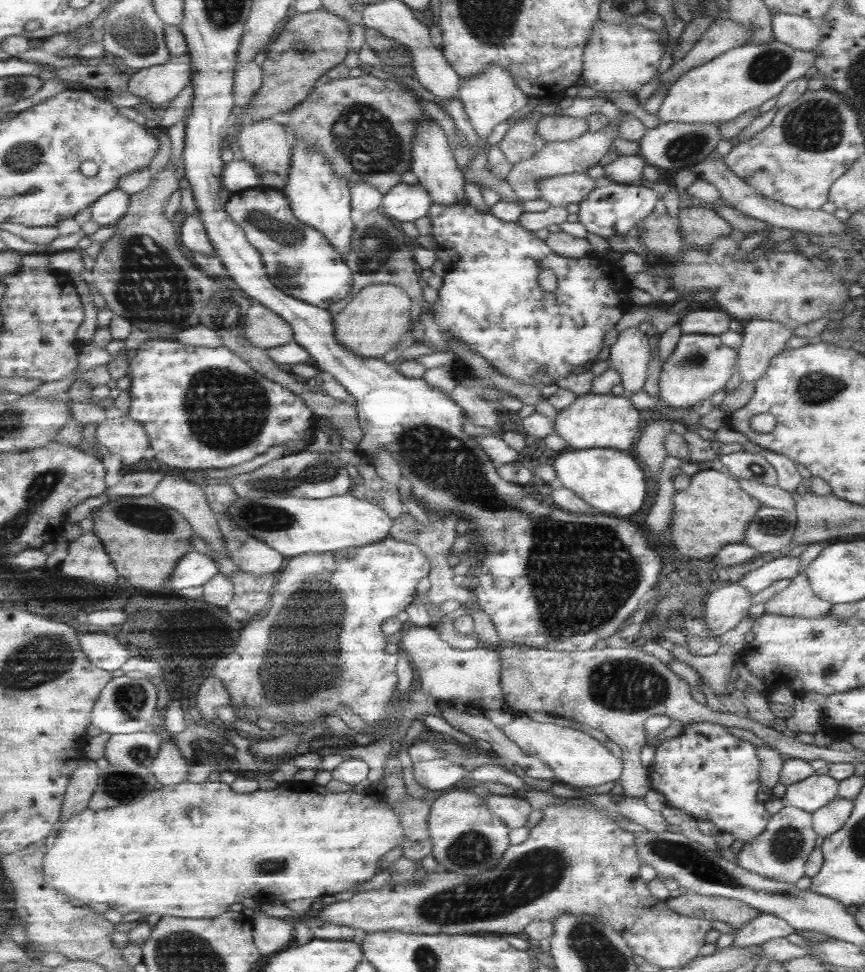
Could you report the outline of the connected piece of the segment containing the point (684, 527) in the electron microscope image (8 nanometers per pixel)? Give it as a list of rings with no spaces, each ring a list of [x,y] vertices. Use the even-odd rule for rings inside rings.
[[[719,466],[703,471],[691,470],[689,485],[681,491],[676,491],[673,496],[668,547],[676,550],[679,557],[687,561],[707,562],[728,544],[742,544],[750,520],[754,520],[757,510],[762,506],[759,500],[740,488],[739,481]]]

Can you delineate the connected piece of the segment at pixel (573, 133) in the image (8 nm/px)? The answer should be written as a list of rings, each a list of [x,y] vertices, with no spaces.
[[[560,114],[544,115],[536,125],[536,134],[546,143],[572,140],[586,131],[588,128],[584,119],[560,116]]]

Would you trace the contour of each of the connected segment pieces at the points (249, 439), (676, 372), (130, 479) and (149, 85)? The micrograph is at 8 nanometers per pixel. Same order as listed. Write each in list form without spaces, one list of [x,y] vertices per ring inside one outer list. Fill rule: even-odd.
[[[165,338],[162,340],[149,339],[143,345],[140,346],[136,356],[131,360],[131,367],[129,376],[132,381],[130,392],[132,393],[131,407],[129,415],[134,419],[141,421],[145,424],[146,432],[149,433],[153,450],[156,454],[156,459],[160,464],[164,466],[170,466],[170,468],[183,468],[184,470],[210,470],[210,468],[234,468],[234,466],[240,466],[246,464],[258,456],[266,454],[271,448],[275,446],[283,446],[286,450],[296,450],[301,453],[307,450],[311,444],[315,441],[317,432],[319,431],[318,414],[310,408],[309,404],[291,388],[287,386],[276,384],[269,377],[264,376],[257,369],[254,370],[248,362],[242,360],[242,356],[238,356],[237,352],[232,352],[226,346],[218,348],[208,347],[196,347],[187,344],[180,344],[180,342],[174,342],[171,338]]]
[[[683,334],[674,352],[662,365],[659,375],[659,399],[670,408],[694,406],[697,402],[710,399],[730,380],[737,364],[737,351],[722,344],[719,336]]]
[[[136,471],[122,475],[118,484],[110,487],[105,494],[120,497],[147,497],[153,494],[164,480],[164,471]]]
[[[182,56],[158,67],[146,68],[133,75],[130,93],[152,107],[178,99],[192,83],[195,70],[190,56]]]

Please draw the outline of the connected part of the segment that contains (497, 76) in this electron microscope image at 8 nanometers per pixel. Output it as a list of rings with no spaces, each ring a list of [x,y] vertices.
[[[490,68],[480,76],[472,76],[464,81],[460,96],[468,116],[470,116],[470,126],[475,129],[480,138],[488,138],[492,130],[504,122],[508,116],[518,112],[520,108],[526,106],[528,95],[517,86],[517,82],[506,72],[504,68]]]

